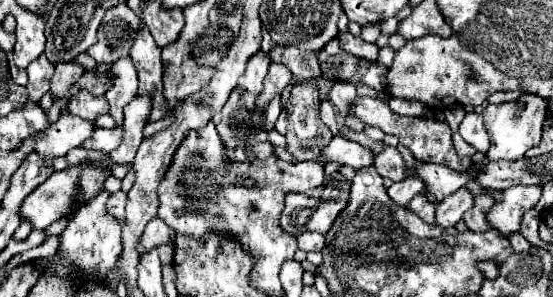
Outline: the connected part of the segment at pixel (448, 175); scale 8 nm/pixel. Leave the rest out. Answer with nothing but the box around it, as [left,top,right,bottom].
[414,156,488,201]

